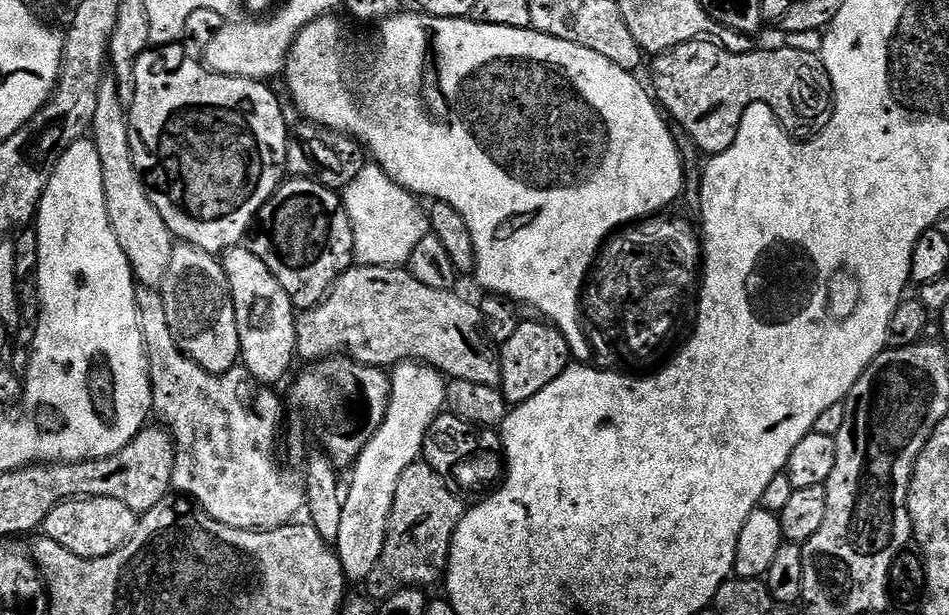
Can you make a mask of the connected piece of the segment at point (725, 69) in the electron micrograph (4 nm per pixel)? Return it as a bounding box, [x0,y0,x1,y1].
[651,38,808,154]

